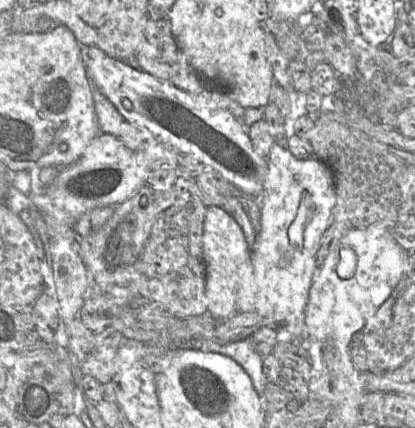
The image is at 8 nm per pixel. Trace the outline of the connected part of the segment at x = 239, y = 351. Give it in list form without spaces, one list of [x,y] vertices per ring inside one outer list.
[[[249,337],[226,344],[194,341],[178,348],[200,349],[205,352],[215,352],[230,357],[252,379],[253,386],[258,395],[262,396],[264,394],[267,380],[262,369],[263,357],[256,352]]]

